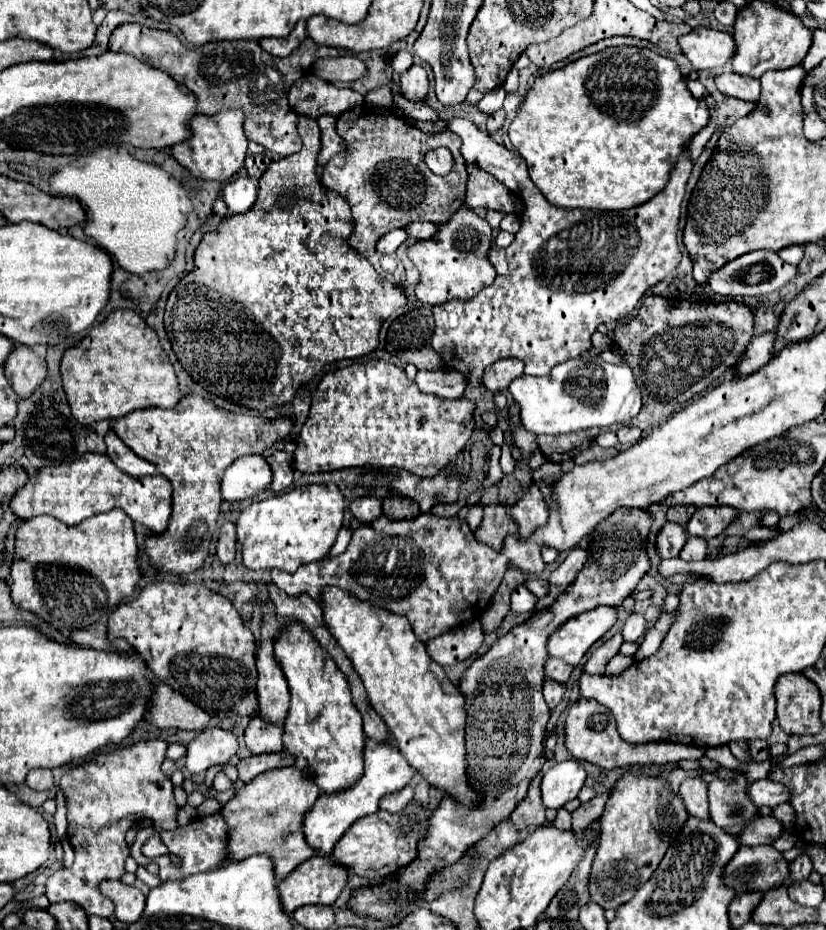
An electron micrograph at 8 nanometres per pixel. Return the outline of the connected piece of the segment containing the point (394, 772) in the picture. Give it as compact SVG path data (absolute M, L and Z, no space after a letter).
M372 738L366 740L364 746L364 774L358 784L334 794L322 794L314 808L304 816L304 834L306 842L320 850L320 854L330 854L334 844L342 838L342 834L362 816L374 814L378 810L378 800L386 794L398 792L410 784L416 770L406 762L406 758L396 750L392 742L376 742Z

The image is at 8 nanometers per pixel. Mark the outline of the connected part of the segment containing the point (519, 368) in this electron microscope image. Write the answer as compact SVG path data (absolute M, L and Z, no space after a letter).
M506 358L506 360L498 360L494 364L490 364L486 370L484 370L484 386L492 392L500 392L500 390L506 390L508 384L522 376L524 372L524 364L516 358Z

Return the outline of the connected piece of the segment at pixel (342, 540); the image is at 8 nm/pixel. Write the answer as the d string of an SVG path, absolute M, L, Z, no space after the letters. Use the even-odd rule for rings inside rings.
M342 528L342 530L338 532L338 538L336 538L336 542L334 542L334 546L332 546L332 550L330 550L328 556L338 556L338 554L348 546L350 536L352 536L352 532L346 530L346 528Z

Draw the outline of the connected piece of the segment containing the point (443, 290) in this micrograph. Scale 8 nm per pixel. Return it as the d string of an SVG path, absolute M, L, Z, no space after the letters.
M462 206L446 224L438 226L432 240L418 240L406 248L410 262L420 272L420 284L416 286L416 298L426 304L442 304L452 298L474 298L482 288L494 282L496 272L488 260L492 244L490 224L474 214L472 208Z

